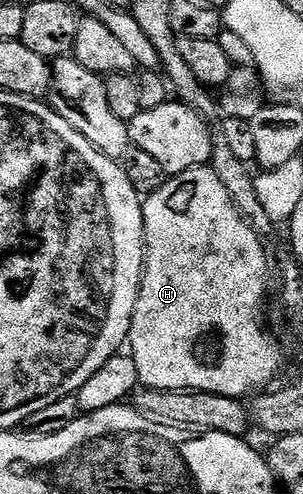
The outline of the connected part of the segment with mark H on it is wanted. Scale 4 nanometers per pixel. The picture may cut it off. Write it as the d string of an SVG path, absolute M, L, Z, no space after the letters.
M211 167L172 174L163 187L144 198L143 208L145 272L141 274L141 290L127 342L140 384L146 389L183 389L238 399L244 398L244 393L264 390L280 371L285 353L265 330L269 257L257 238L258 230L241 216Z

